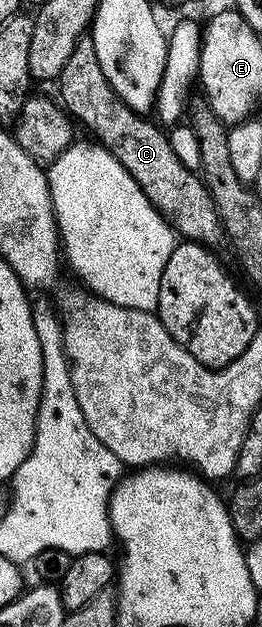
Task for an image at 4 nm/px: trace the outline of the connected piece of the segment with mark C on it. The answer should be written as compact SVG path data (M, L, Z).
M90 35L80 37L77 47L73 47L73 55L69 55L61 71L57 88L59 88L58 100L62 108L76 122L79 120L89 132L93 133L98 144L109 150L117 159L117 163L121 163L121 167L125 167L125 171L133 175L133 179L141 187L151 206L167 220L168 225L180 238L196 241L199 245L208 247L215 247L219 240L221 242L224 240L223 225L219 222L215 204L203 183L202 176L196 170L185 167L181 159L177 159L177 154L173 152L171 146L170 136L154 120L146 121L148 118L144 114L133 111L119 98L117 91L113 91L109 79L105 79L105 71L101 71L101 59L97 59L97 42Z

